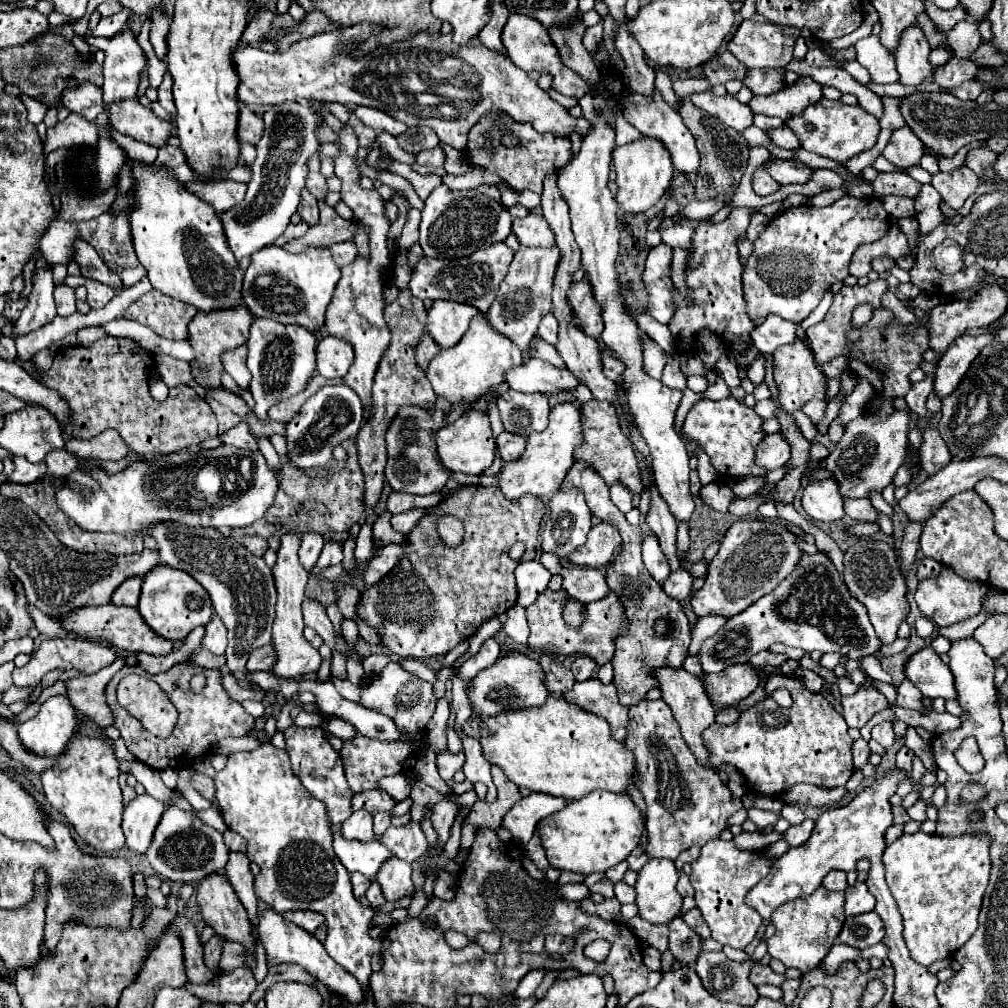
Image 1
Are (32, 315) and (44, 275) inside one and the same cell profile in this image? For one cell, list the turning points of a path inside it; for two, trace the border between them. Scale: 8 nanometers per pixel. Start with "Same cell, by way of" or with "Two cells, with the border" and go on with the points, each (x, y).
Same cell, by way of (33, 303)

